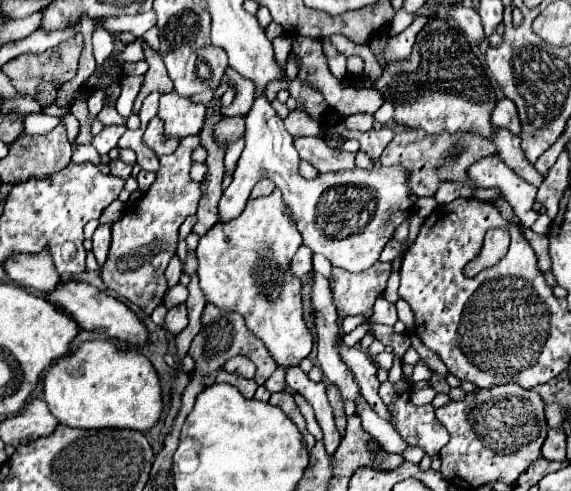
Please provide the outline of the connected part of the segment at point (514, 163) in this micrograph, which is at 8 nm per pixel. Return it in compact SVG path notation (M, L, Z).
M495 127L497 133L493 133L493 143L499 151L499 157L507 163L509 169L513 169L523 181L539 187L543 177L535 171L535 167L527 161L525 153L521 151L519 147L519 135L513 135L509 133L507 129L501 129L501 127Z

